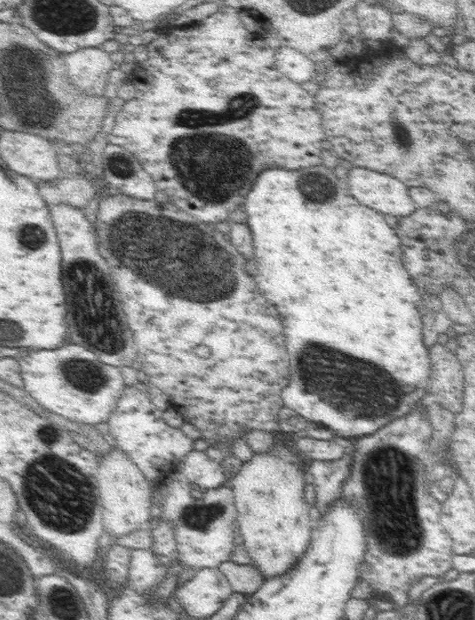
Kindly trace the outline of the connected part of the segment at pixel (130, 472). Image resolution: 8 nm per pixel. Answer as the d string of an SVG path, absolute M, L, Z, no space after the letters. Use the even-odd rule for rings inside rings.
M112 448L100 462L100 494L102 494L102 506L104 506L104 532L106 532L115 541L120 541L122 536L136 532L143 527L150 526L150 494L154 491L155 484L151 483L142 471L138 469L136 464L118 448ZM122 492L122 494L118 494ZM110 502L114 502L114 506L108 506Z

